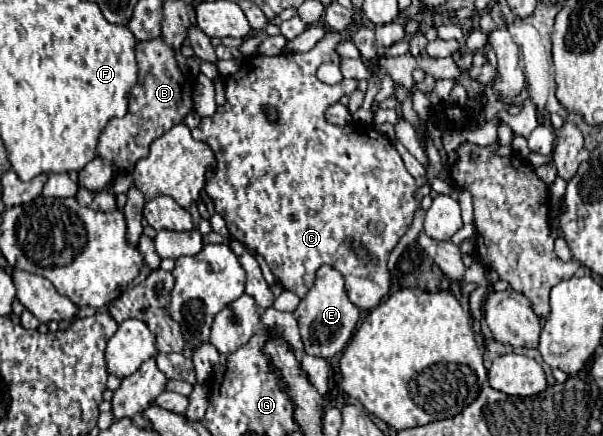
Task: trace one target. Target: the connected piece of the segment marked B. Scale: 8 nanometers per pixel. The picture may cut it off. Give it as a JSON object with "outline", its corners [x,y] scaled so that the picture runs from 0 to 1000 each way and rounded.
{"outline":[[[265,85],[226,99],[226,140],[229,190],[212,227],[212,259],[202,273],[179,278],[159,342],[159,360],[182,369],[192,392],[222,392],[226,369],[245,356],[249,328],[322,255],[318,186],[299,163],[285,112]]]}

